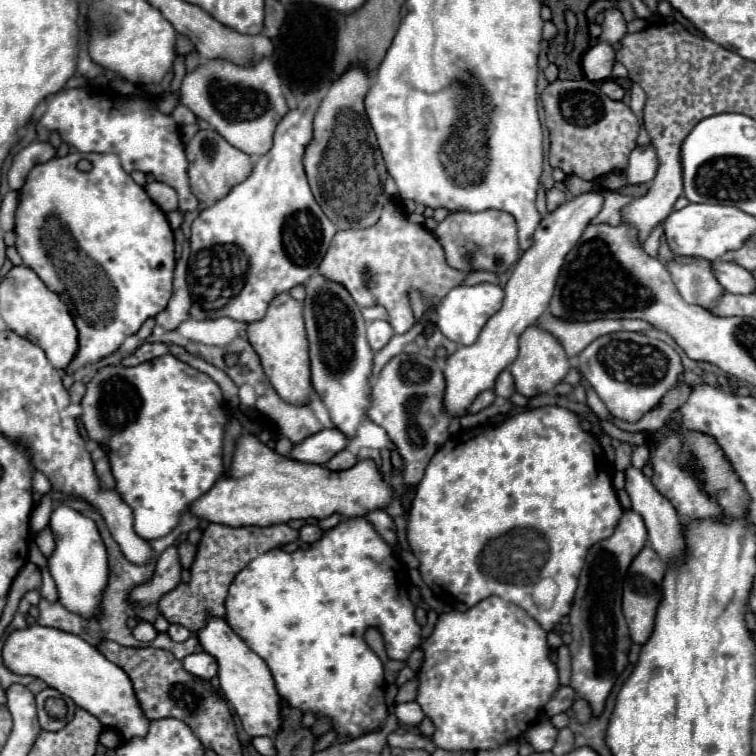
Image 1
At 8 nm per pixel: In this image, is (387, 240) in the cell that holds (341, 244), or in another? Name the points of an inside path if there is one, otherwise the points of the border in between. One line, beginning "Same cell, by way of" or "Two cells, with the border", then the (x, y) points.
Same cell, by way of (370, 234)

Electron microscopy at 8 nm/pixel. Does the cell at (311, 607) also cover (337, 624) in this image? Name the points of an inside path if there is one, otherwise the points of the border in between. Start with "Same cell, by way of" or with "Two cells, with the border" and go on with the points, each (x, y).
Same cell, by way of (311, 611)

